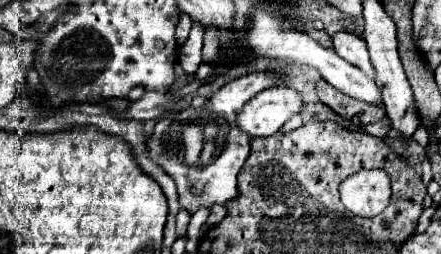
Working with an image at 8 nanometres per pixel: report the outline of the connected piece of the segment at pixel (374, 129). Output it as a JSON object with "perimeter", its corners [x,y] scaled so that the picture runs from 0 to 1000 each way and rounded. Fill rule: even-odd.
{"perimeter":[[[868,465],[868,472],[850,480],[850,488],[837,488],[837,496],[828,496],[828,520],[846,528],[846,535],[855,535],[855,543],[873,543],[882,512],[887,512],[887,480],[882,480],[878,465]]]}

